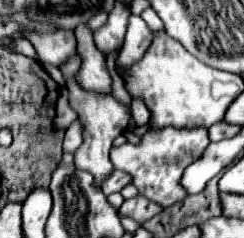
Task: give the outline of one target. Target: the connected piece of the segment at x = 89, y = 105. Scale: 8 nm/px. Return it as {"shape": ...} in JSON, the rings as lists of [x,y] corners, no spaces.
{"shape":[[[76,52],[74,56],[70,56],[70,60],[66,60],[60,68],[64,80],[66,80],[66,88],[68,88],[68,102],[70,106],[76,110],[78,114],[78,120],[82,124],[82,146],[76,150],[74,154],[74,162],[78,164],[78,168],[82,170],[90,170],[90,174],[96,178],[96,184],[100,186],[100,182],[114,170],[112,162],[110,162],[110,148],[112,148],[112,140],[122,134],[128,126],[128,118],[130,118],[130,112],[128,108],[124,108],[120,102],[116,102],[110,94],[100,94],[100,92],[88,92],[84,90],[78,80],[76,80],[76,74],[82,66],[82,58],[80,54]]]}

